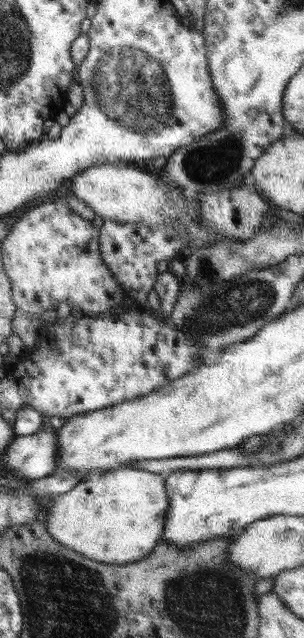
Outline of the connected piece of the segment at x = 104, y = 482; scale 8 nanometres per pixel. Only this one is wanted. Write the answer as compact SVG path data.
M124 467L98 474L77 484L72 491L56 496L55 506L48 514L46 532L57 542L101 563L124 564L137 562L150 556L156 544L161 543L165 530L166 514L171 501L165 486L166 476L145 469Z

